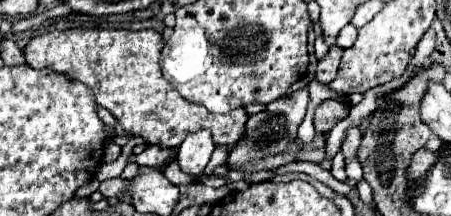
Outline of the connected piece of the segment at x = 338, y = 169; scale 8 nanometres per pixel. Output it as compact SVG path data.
M339 152L335 158L333 158L333 162L329 164L329 170L331 170L331 174L337 178L337 180L347 180L347 176L345 176L345 156Z

